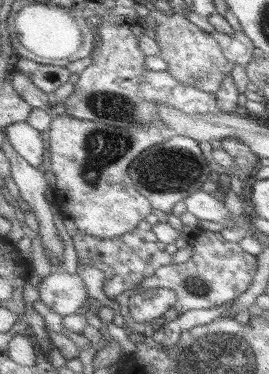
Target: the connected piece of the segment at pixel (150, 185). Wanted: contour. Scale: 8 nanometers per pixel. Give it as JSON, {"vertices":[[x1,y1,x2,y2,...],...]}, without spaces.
{"vertices":[[174,135,160,144,155,144,152,149,142,152,130,164,128,176,138,192,150,201,152,208,170,213,177,202,200,190,202,184,210,179,212,170,206,162,196,139]]}

